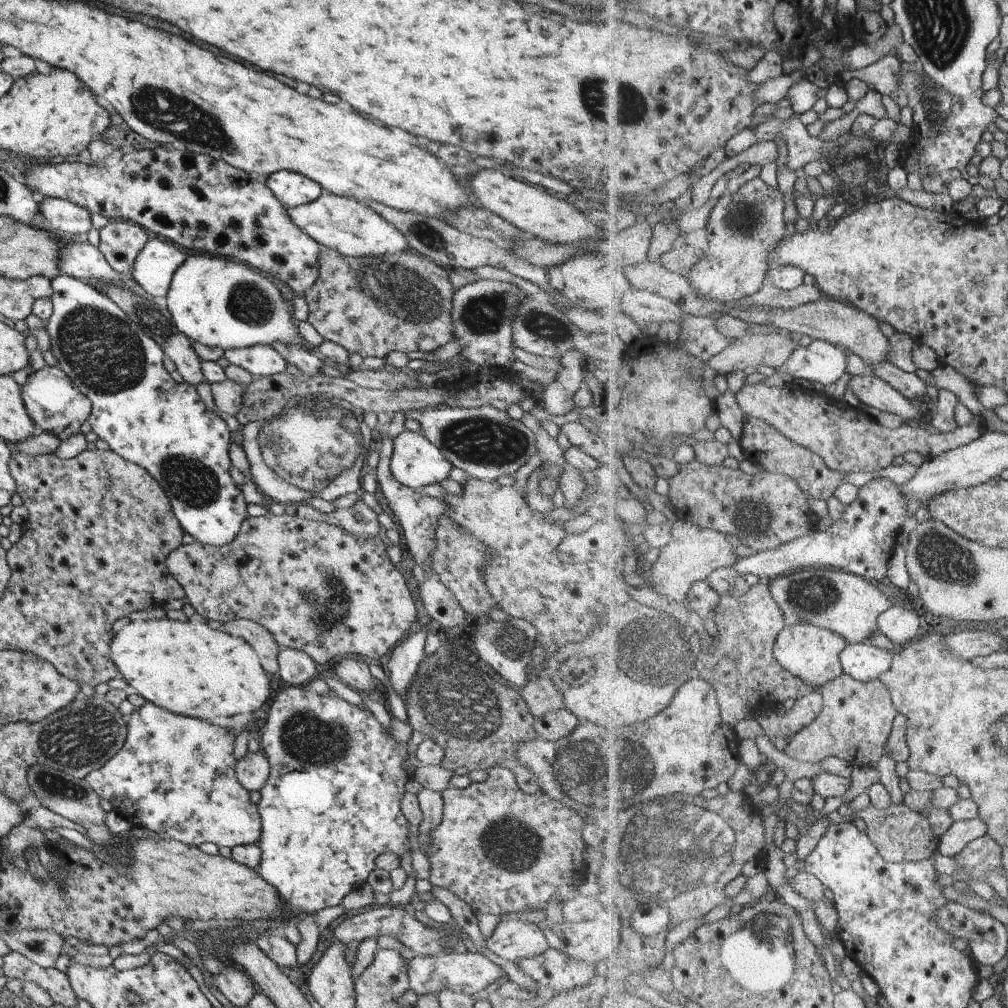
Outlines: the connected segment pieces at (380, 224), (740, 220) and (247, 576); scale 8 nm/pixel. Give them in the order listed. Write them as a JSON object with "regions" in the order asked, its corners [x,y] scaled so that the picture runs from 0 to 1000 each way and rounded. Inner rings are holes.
{"regions":[[[[320,189],[307,202],[284,206],[290,222],[313,238],[319,246],[329,247],[350,256],[398,252],[407,247],[404,238],[392,224],[383,220],[370,206],[347,195]]],[[[748,177],[729,192],[719,190],[709,202],[702,217],[703,248],[682,272],[684,284],[695,293],[710,293],[717,300],[736,300],[761,281],[765,250],[779,236],[779,198],[777,190]]],[[[268,507],[261,512],[246,513],[241,516],[238,521],[237,528],[230,538],[222,542],[213,543],[202,539],[191,538],[191,540],[180,540],[173,546],[170,546],[163,557],[164,563],[170,569],[170,572],[178,579],[182,585],[184,594],[193,607],[199,610],[203,615],[217,616],[225,618],[234,614],[244,614],[261,621],[269,633],[273,635],[277,643],[289,643],[303,647],[305,651],[311,655],[311,658],[317,664],[320,659],[329,655],[336,657],[342,653],[343,649],[354,649],[354,651],[362,651],[366,655],[375,657],[386,643],[391,643],[396,639],[396,635],[406,628],[406,622],[413,615],[412,599],[408,595],[406,585],[400,575],[400,571],[388,560],[382,548],[381,541],[378,536],[372,532],[370,536],[354,536],[352,532],[340,528],[334,522],[328,522],[322,518],[313,518],[302,516],[293,512],[273,512]],[[311,589],[311,597],[303,597],[303,591]]]]}

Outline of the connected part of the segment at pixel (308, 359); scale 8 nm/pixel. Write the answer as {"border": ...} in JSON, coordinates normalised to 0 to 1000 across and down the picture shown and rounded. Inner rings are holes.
{"border":[[[273,339],[270,345],[283,357],[284,361],[293,363],[299,373],[314,373],[318,369],[321,359],[313,348],[293,343],[293,341],[281,341]]]}

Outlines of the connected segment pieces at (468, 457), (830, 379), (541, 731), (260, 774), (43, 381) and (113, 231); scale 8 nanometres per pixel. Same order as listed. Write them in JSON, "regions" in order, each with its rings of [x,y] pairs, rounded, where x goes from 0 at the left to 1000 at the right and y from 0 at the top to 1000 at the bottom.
{"regions":[[[[439,403],[436,406],[400,408],[400,411],[403,416],[416,419],[417,431],[426,437],[449,463],[477,477],[491,477],[493,472],[510,472],[512,466],[532,448],[529,429],[517,417],[506,416],[502,407],[491,407],[487,403],[476,405]]],[[[809,336],[803,343],[793,343],[773,368],[824,386],[826,379],[840,369],[842,353],[836,346],[818,336]]],[[[558,702],[543,706],[535,712],[530,712],[528,720],[532,731],[551,736],[559,730],[563,730],[573,717],[574,715],[568,708]]],[[[246,746],[232,759],[233,772],[239,782],[257,785],[266,772],[266,755],[259,746]]],[[[45,362],[33,369],[25,381],[20,383],[19,391],[29,415],[33,417],[38,428],[53,431],[59,438],[79,431],[78,423],[86,418],[89,411],[89,398],[76,387],[72,379],[66,375],[66,371],[58,364]]],[[[114,218],[98,228],[97,248],[111,269],[129,269],[138,248],[146,241],[146,232],[136,222]]]]}

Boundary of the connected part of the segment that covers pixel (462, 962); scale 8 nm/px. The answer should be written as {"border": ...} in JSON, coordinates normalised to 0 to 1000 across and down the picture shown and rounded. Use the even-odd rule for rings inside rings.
{"border":[[[453,944],[435,945],[426,950],[413,950],[404,954],[405,982],[410,983],[415,990],[422,986],[434,986],[438,982],[447,982],[451,985],[469,987],[480,982],[485,976],[495,972],[501,964],[497,960],[475,945],[466,944],[453,946]]]}

